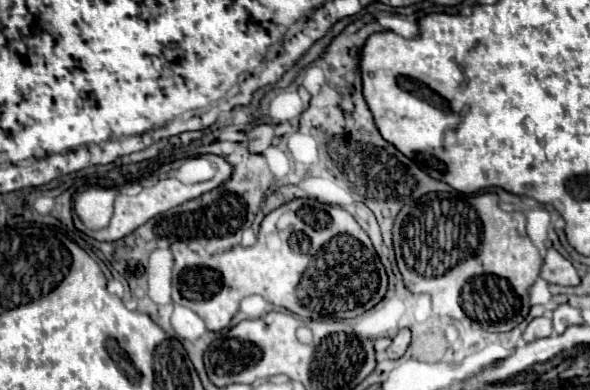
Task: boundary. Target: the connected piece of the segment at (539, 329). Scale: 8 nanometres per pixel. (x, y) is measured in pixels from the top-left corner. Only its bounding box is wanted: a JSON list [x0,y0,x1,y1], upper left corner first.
[522,315,554,343]

